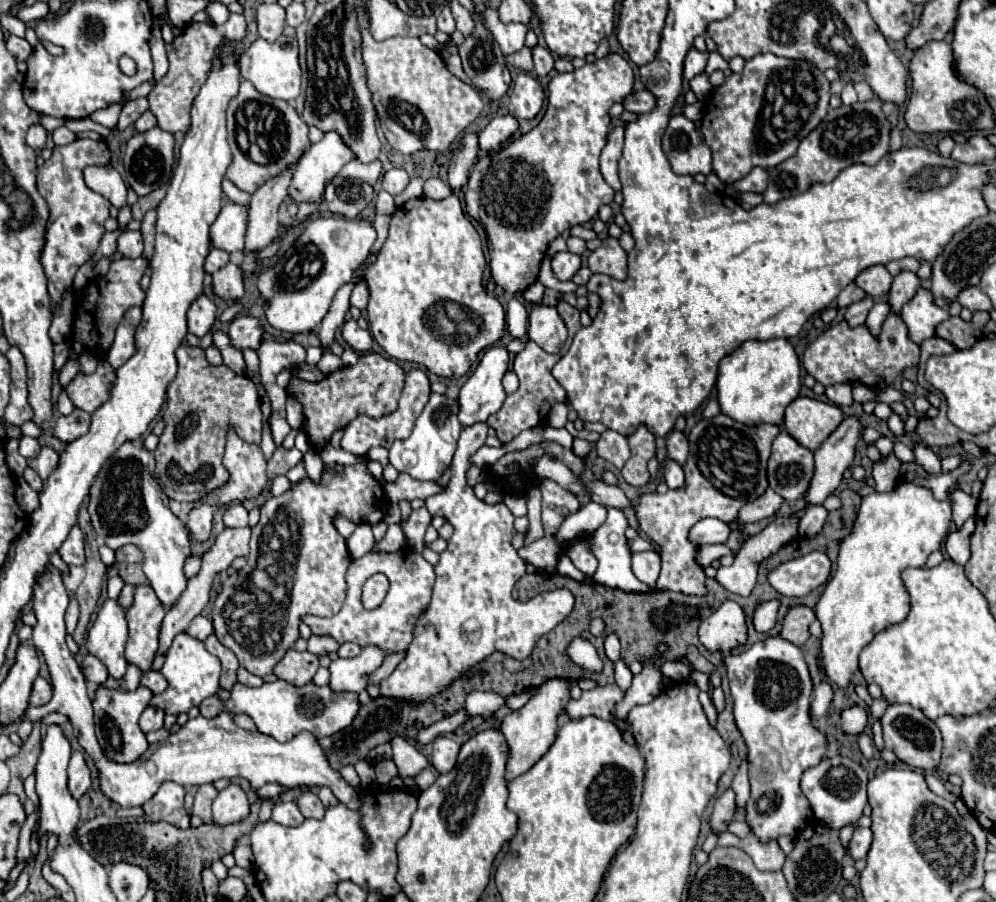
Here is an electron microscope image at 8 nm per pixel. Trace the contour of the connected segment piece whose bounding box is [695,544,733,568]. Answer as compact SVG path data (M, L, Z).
M711 544L711 546L703 546L697 550L697 556L695 556L695 562L701 566L701 568L707 568L713 560L725 556L725 554L733 554L725 544Z

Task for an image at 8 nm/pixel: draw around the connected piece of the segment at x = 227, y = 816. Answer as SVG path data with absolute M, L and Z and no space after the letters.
M235 784L221 790L219 796L213 800L213 822L217 826L237 824L247 816L249 816L247 794Z

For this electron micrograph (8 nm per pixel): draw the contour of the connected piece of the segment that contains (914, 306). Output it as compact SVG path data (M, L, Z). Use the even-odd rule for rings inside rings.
M919 288L919 292L903 306L901 320L907 326L909 340L921 344L927 338L935 336L935 328L949 318L949 312L933 304L931 292Z

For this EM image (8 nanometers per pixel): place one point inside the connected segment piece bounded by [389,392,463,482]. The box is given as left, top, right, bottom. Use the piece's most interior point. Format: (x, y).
(426, 454)

